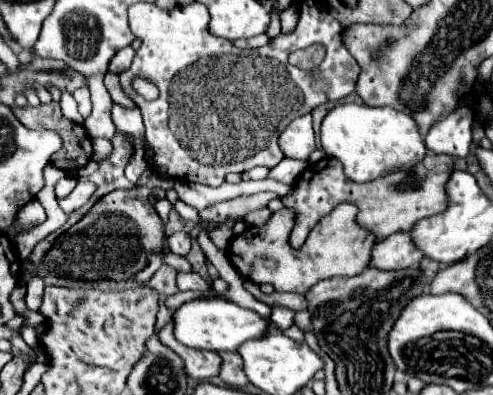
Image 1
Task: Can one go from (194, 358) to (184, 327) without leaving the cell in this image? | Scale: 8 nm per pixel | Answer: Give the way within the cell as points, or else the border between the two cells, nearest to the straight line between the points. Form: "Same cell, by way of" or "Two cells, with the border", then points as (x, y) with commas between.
Two cells, with the border (172, 320), (174, 320), (174, 336), (183, 345), (187, 345), (187, 347), (195, 349), (219, 352)

